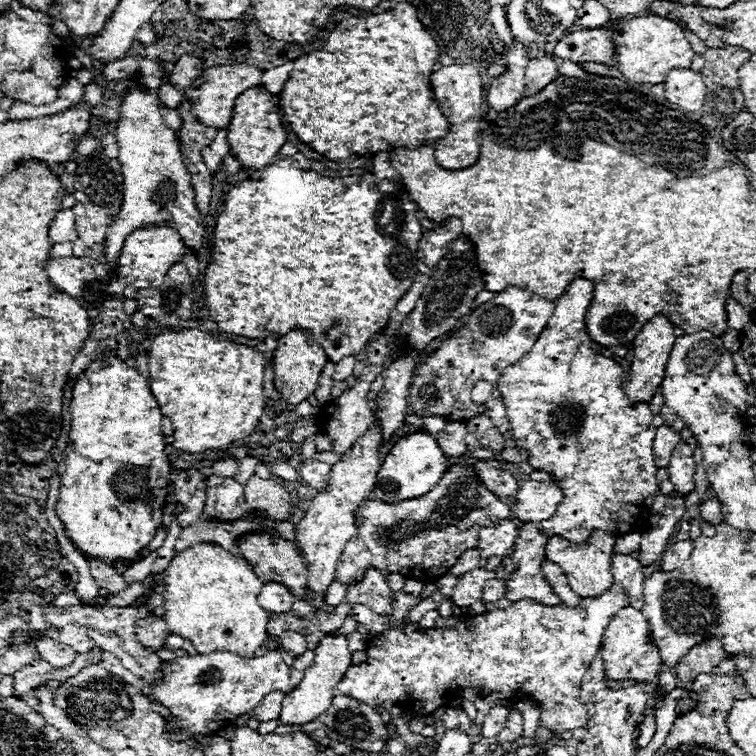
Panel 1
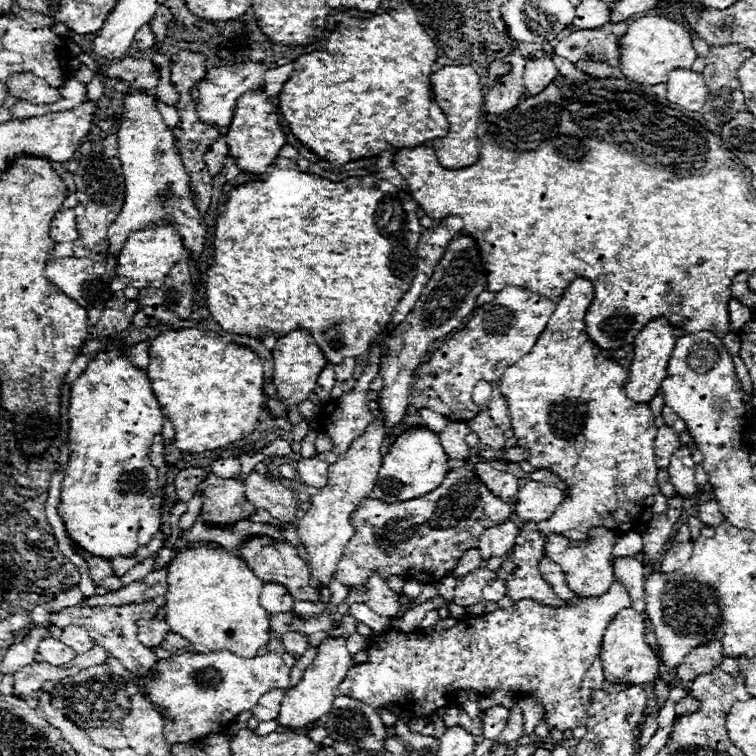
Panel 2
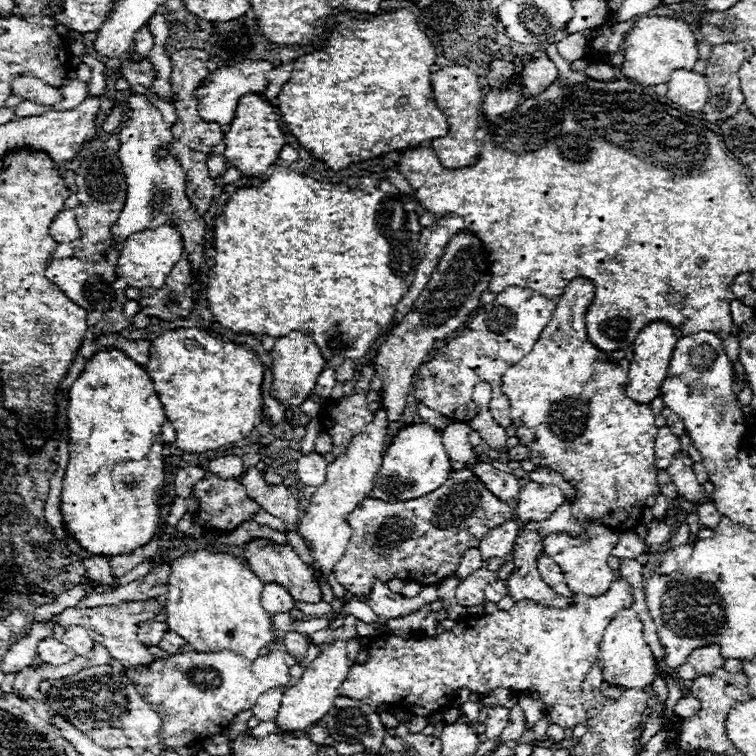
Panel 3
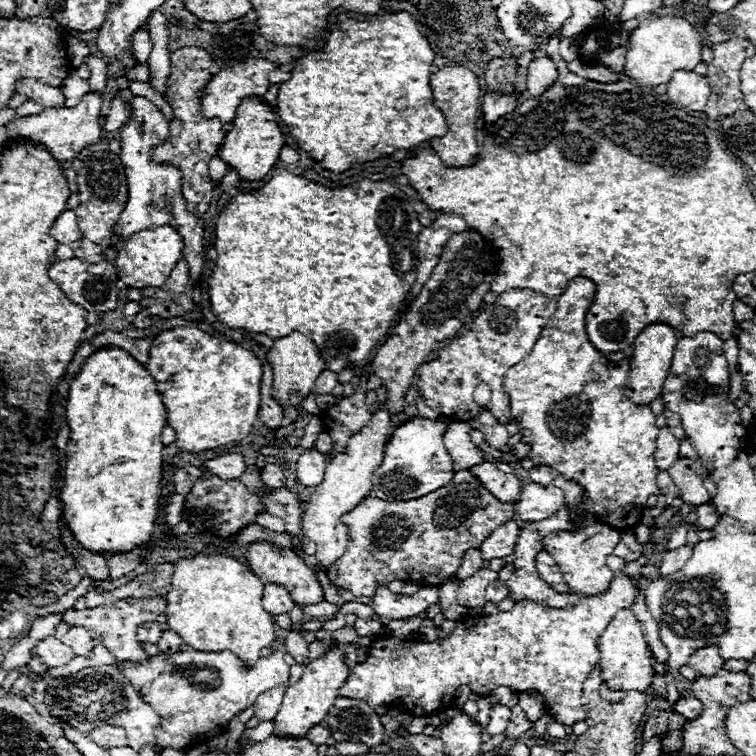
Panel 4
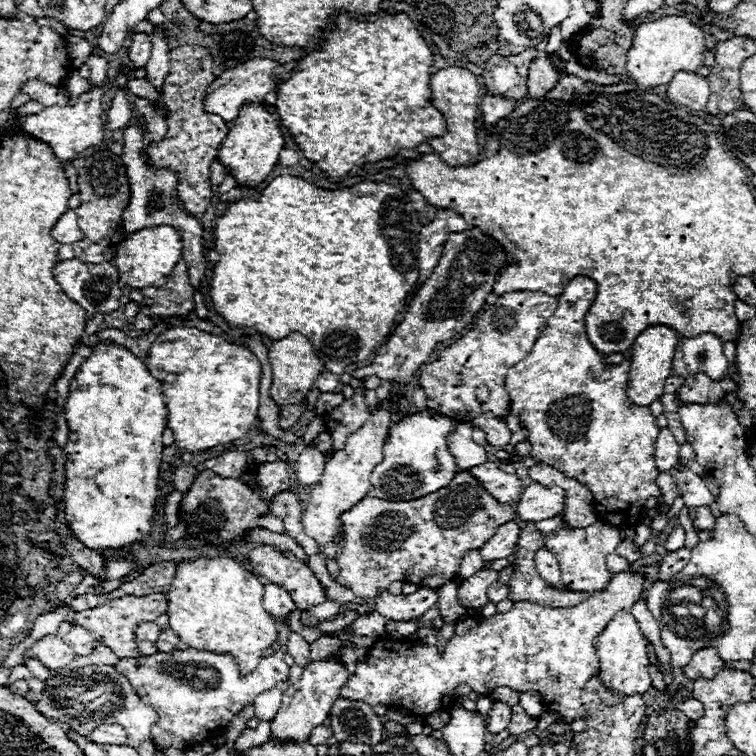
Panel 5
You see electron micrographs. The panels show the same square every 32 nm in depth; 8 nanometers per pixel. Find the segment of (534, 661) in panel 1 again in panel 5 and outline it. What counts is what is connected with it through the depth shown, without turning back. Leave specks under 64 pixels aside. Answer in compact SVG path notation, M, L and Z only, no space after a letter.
M618 572L612 576L606 590L592 594L588 600L572 608L548 608L534 602L514 602L512 610L506 614L496 614L492 618L466 617L456 622L454 638L448 640L446 652L440 656L436 646L402 642L392 638L382 638L374 642L364 662L356 664L354 674L348 678L346 688L342 688L342 698L362 700L370 706L384 704L388 708L404 708L414 714L430 714L444 706L444 696L452 696L454 688L468 684L474 692L490 694L490 690L508 686L516 692L538 692L544 700L546 710L558 710L560 716L568 722L574 718L584 718L586 710L582 708L580 696L584 684L598 672L598 654L594 652L594 638L606 628L612 616L620 610L630 610L644 592L646 576L642 572Z

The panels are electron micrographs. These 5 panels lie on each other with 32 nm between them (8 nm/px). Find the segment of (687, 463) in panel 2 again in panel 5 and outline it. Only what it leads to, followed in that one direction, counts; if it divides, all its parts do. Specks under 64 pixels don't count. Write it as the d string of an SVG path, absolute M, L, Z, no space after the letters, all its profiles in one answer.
M672 468L670 472L672 472L672 476L674 476L674 480L676 480L678 488L680 488L680 496L682 496L682 500L684 500L684 504L686 504L688 508L708 506L708 508L712 510L714 518L720 518L720 516L722 516L722 512L718 510L716 498L708 492L704 480L702 480L698 474L694 474L692 470L682 472L682 470L678 470L678 468Z

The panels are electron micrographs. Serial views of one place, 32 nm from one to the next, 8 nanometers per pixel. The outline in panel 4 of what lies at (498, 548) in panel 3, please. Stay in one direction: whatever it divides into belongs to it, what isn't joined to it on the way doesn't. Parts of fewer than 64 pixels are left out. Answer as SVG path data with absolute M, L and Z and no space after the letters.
M514 520L502 524L498 530L492 532L492 536L482 544L480 552L484 560L492 560L492 558L506 558L514 552L516 540L518 540L520 528Z

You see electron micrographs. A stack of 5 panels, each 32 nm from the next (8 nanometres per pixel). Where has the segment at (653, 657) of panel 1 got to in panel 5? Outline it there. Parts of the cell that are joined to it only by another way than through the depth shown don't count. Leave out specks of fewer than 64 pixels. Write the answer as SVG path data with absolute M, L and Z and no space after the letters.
M618 612L610 624L596 636L594 648L600 660L600 680L602 684L618 696L630 696L630 694L644 694L648 692L650 674L648 674L648 644L630 612Z

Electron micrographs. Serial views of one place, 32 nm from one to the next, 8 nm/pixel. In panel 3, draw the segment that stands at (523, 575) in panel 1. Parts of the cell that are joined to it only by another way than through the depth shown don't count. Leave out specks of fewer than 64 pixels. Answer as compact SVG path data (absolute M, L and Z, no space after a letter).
M532 524L524 526L518 540L516 548L512 552L512 562L516 564L512 576L506 580L508 596L512 600L534 600L542 606L552 606L552 608L568 608L570 604L576 602L576 596L564 598L558 596L538 574L536 560L538 554L542 552L542 536L536 532Z

